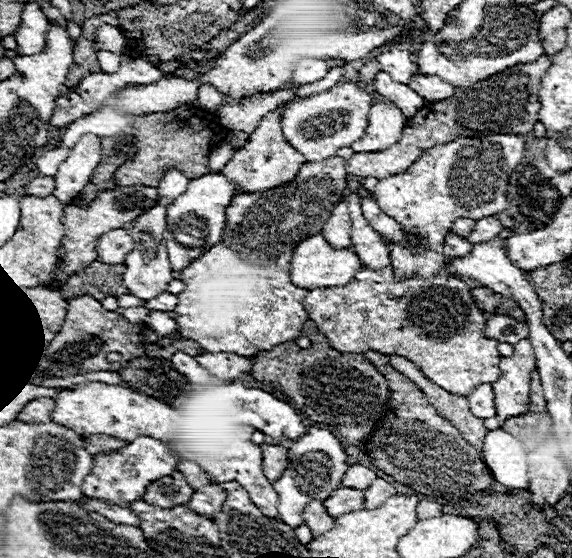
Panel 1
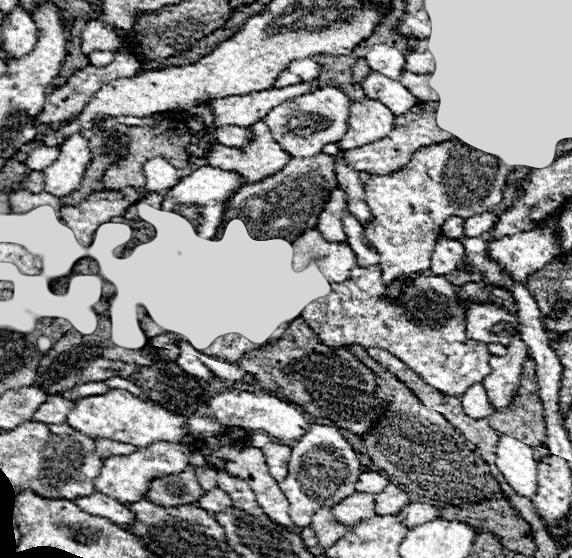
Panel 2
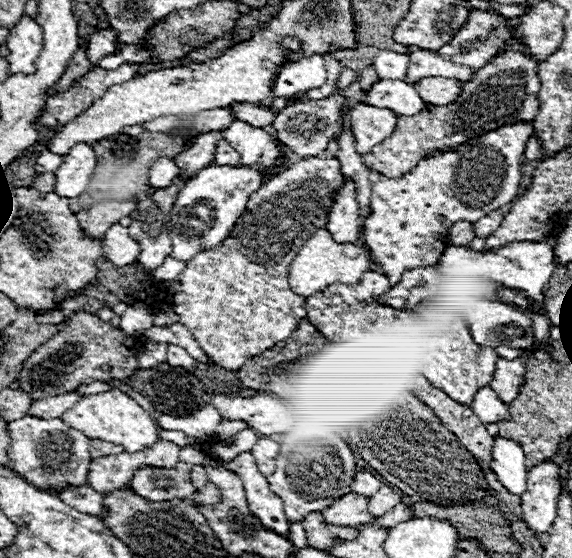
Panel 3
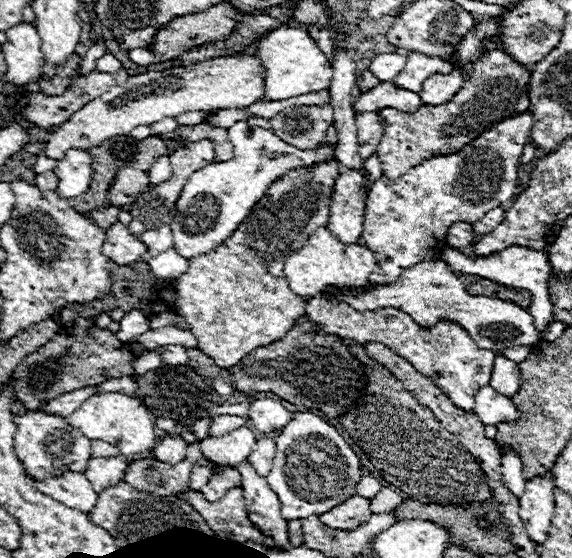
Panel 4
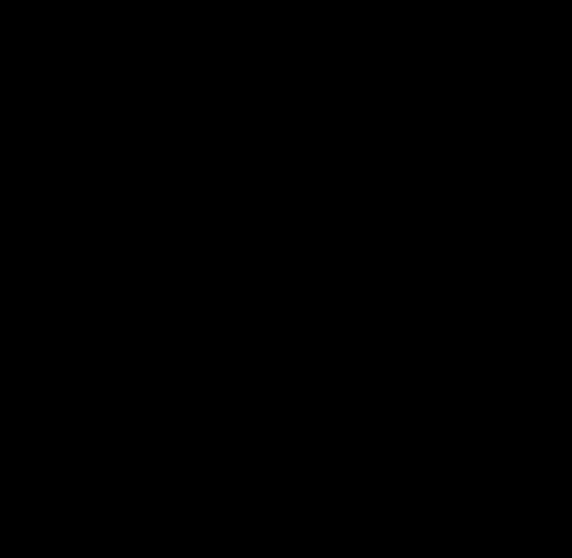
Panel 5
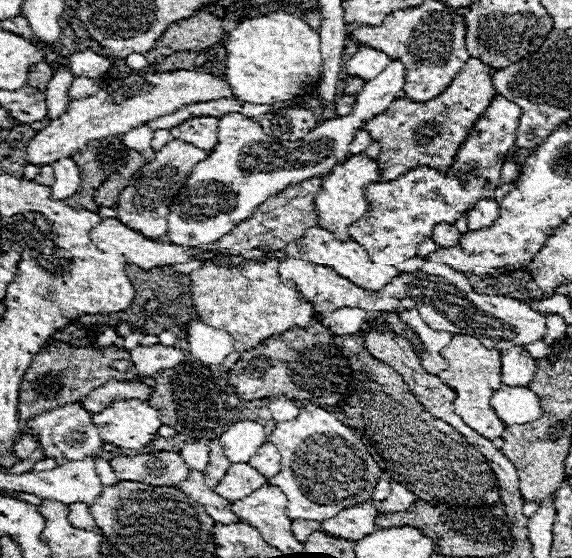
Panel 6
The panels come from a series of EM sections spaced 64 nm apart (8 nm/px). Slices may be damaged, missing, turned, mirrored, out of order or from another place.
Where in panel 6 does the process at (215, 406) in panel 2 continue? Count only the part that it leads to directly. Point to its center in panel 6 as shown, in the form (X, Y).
(284, 410)

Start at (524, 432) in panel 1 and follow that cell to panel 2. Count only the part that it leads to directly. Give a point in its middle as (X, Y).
(525, 423)

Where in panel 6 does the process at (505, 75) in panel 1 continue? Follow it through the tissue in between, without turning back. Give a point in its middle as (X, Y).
(411, 134)

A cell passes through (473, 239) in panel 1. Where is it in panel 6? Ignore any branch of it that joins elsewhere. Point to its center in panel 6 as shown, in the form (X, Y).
(479, 219)

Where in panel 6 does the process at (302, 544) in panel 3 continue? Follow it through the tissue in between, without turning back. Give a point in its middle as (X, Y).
(302, 530)

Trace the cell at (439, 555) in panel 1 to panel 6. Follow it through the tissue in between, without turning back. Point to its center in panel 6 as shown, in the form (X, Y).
(389, 555)

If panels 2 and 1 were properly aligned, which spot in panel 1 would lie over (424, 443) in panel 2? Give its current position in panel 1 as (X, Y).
(415, 441)

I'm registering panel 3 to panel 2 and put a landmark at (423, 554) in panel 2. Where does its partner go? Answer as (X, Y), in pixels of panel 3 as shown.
(414, 552)

